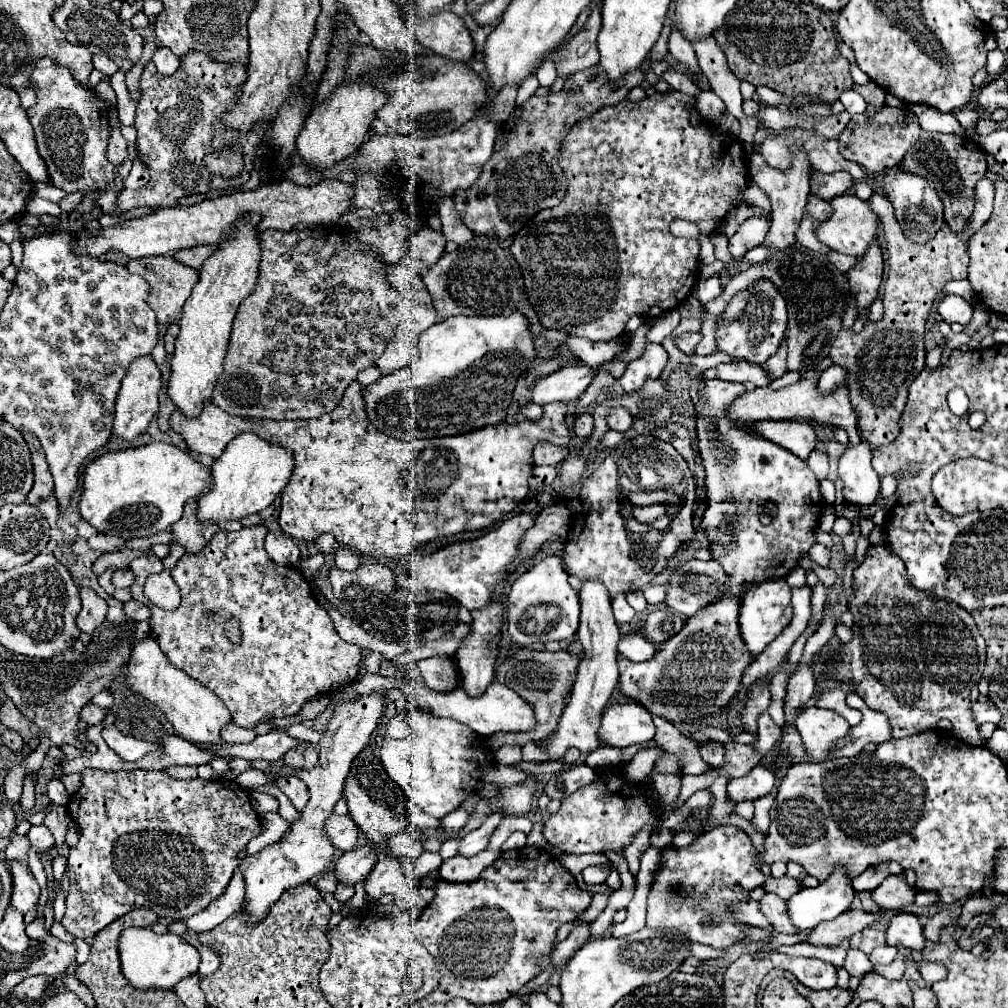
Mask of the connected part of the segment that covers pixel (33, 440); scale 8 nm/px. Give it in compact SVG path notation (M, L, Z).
M21 431L21 433L23 433L23 437L31 449L31 461L33 461L33 469L35 469L35 483L33 483L33 489L27 497L27 501L37 505L39 501L47 499L53 493L53 477L49 473L49 467L47 467L39 439L29 431Z

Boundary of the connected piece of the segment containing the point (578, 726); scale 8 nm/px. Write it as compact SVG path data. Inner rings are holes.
M583 581L579 599L581 599L581 623L577 629L577 639L581 641L581 645L585 649L585 657L579 665L577 681L575 681L573 691L567 699L567 705L559 719L557 731L549 739L545 739L541 745L543 753L549 757L547 761L561 759L567 753L567 749L571 749L571 747L577 747L581 753L589 753L595 747L599 747L599 741L597 741L599 721L601 721L603 709L605 709L607 701L611 699L611 693L619 681L617 643L621 639L621 633L619 633L619 627L611 613L611 597L601 581Z

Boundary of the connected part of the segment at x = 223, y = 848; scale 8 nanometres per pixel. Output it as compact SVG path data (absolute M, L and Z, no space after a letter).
M85 769L81 771L81 787L75 791L69 799L69 815L79 827L79 843L69 851L69 877L71 877L71 889L67 897L67 909L63 915L61 925L73 935L81 939L91 939L95 937L105 925L111 921L123 917L125 913L133 909L153 909L159 917L171 917L175 921L185 921L191 915L203 911L213 899L223 895L229 879L233 877L237 863L237 853L245 849L245 845L261 833L261 821L259 815L253 811L249 803L249 793L241 789L235 781L229 779L215 779L215 781L205 781L205 779L191 779L191 781L177 781L171 779L163 771L97 771L97 769Z

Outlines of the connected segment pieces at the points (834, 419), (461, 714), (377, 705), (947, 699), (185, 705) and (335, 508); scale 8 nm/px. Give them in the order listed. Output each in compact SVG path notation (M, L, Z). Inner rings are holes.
M801 379L799 383L783 387L779 391L773 391L771 387L759 387L755 391L747 391L735 397L731 405L725 409L725 415L733 423L753 423L753 421L773 419L773 421L817 421L819 425L839 425L847 429L849 445L857 445L861 441L857 433L857 417L849 403L849 393L845 385L837 387L837 391L829 395L821 395L817 387L807 379Z
M391 679L391 681L387 681L387 687L401 685L403 695L409 701L413 701L419 709L431 711L437 717L451 717L451 719L471 727L477 735L483 735L483 737L499 733L499 731L513 731L515 733L515 731L531 731L533 727L537 727L535 713L533 713L531 705L527 701L523 701L523 697L519 697L513 689L507 689L507 685L501 685L497 681L491 683L481 697L467 697L467 693L461 687L451 693L437 693L421 681L407 681L407 679Z
M373 691L369 695L355 697L349 703L343 703L339 695L331 695L331 707L333 707L333 717L329 721L327 733L319 741L319 763L317 767L309 771L297 771L311 793L309 805L301 811L301 819L291 825L291 829L285 833L283 839L277 843L265 847L261 853L253 857L245 857L241 861L241 869L245 875L245 913L249 915L247 921L255 923L261 917L267 915L269 907L281 897L281 893L293 885L301 885L305 881L311 881L313 877L321 875L329 865L331 857L335 855L335 845L331 845L331 839L323 833L323 825L327 817L333 813L335 803L343 797L345 789L345 779L347 773L351 771L351 761L369 745L369 737L373 729L377 727L377 719L383 713L385 705L385 695L383 691Z
M883 543L875 545L865 561L853 571L855 599L849 611L855 617L851 643L841 645L833 669L827 671L829 679L853 681L855 691L863 701L877 711L883 711L891 725L893 737L907 737L915 733L935 731L939 719L953 723L953 735L967 745L983 745L985 739L977 733L977 723L971 715L969 693L983 677L985 669L985 641L977 631L973 617L951 599L935 599L915 589L905 571L905 563L895 557Z
M151 637L139 641L131 651L131 661L127 665L127 687L143 699L159 705L179 737L195 745L221 745L221 729L231 723L231 711L207 687L171 665Z
M351 383L347 389L347 405L337 405L331 413L317 419L303 421L271 421L271 419L241 419L225 413L213 403L205 403L203 413L197 419L185 419L175 411L169 419L171 429L175 429L187 441L189 449L199 455L209 455L213 459L221 457L225 447L241 433L257 433L261 439L291 449L295 457L295 469L289 483L281 493L281 515L279 525L285 535L301 541L315 541L321 533L331 533L341 547L347 547L361 557L383 557L389 561L407 559L417 549L429 545L441 537L453 537L459 533L483 531L507 513L511 513L529 493L527 481L533 469L533 447L539 441L551 441L553 445L569 443L569 429L565 425L567 405L551 403L543 407L543 417L539 421L523 421L517 425L499 423L479 431L471 431L455 437L435 437L435 439L415 439L399 441L377 431L367 419L361 385Z

